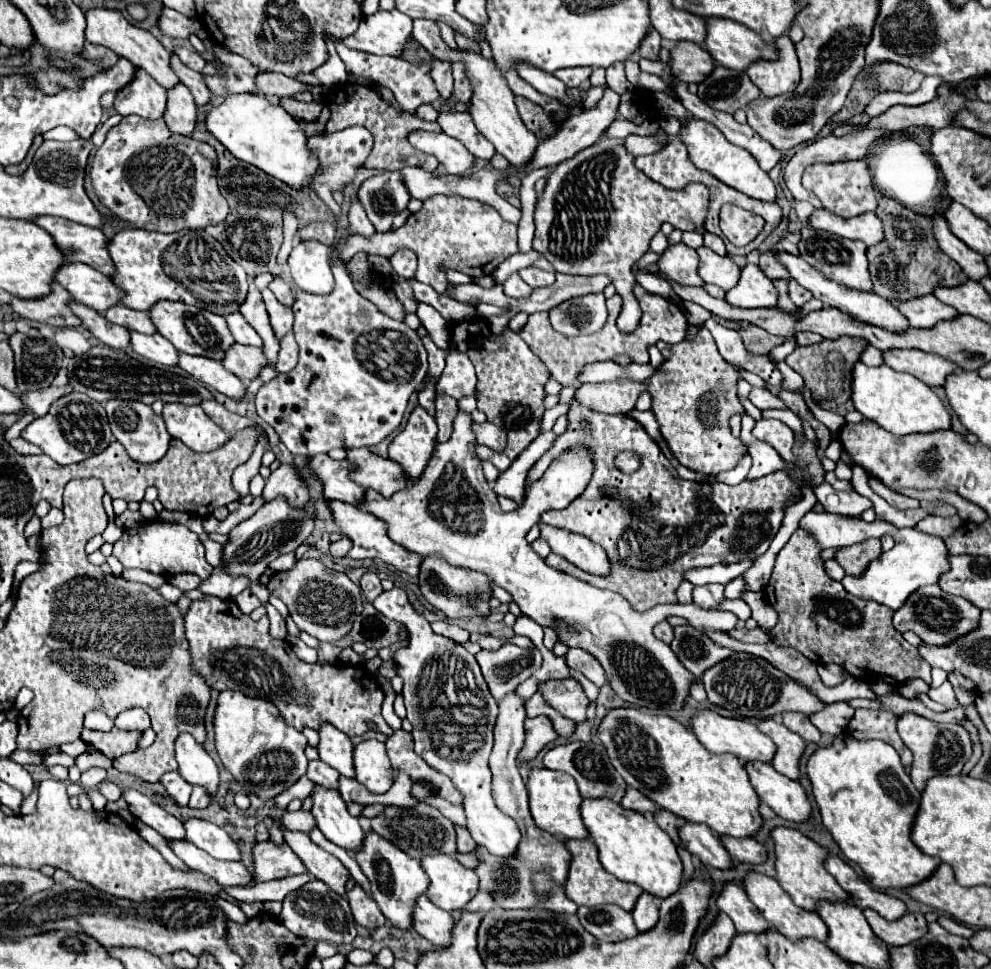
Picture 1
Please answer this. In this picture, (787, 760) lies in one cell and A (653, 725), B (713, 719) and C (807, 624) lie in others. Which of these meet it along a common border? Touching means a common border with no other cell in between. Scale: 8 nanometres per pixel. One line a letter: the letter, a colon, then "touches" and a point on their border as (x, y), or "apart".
A: apart
B: touches (768, 737)
C: apart

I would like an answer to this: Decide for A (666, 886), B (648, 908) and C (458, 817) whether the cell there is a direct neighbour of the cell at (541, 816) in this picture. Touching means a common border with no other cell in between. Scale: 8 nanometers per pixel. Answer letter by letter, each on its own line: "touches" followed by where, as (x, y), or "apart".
A: touches (583, 821)
B: apart
C: apart

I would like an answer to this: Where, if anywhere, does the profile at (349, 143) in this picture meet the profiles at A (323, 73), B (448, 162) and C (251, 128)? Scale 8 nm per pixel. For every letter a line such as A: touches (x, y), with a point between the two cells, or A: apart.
A: apart
B: apart
C: touches (317, 162)

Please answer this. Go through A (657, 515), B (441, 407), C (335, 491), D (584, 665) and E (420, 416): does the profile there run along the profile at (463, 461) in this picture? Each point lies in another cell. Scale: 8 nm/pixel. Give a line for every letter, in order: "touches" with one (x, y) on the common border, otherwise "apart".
A: touches (607, 588)
B: touches (452, 429)
C: touches (365, 498)
D: touches (593, 658)
E: touches (427, 463)

